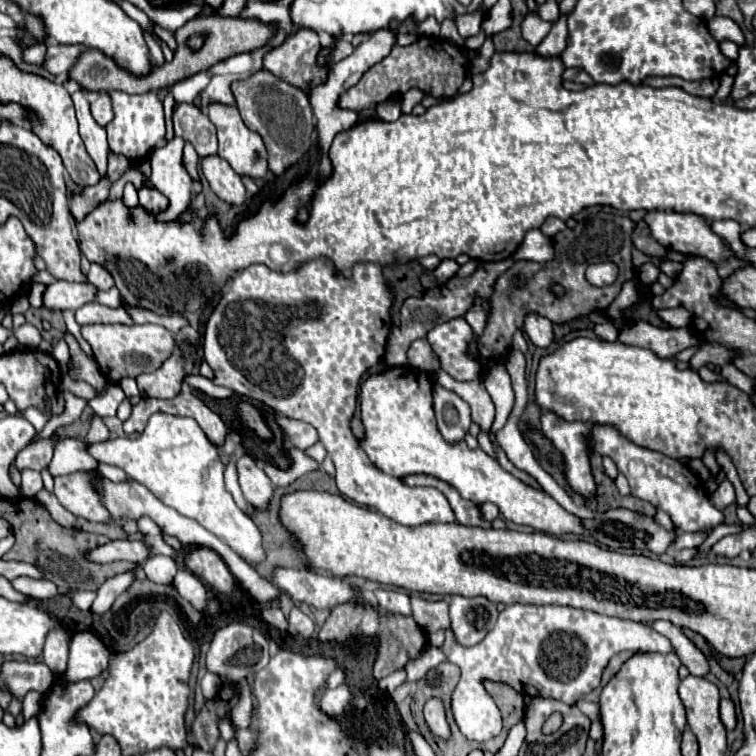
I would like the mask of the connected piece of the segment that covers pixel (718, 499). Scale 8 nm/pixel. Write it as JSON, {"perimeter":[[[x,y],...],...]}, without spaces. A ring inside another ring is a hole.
{"perimeter":[[[724,479],[724,481],[720,483],[720,487],[718,487],[718,491],[714,491],[714,493],[710,495],[710,501],[712,501],[718,509],[724,509],[726,505],[734,503],[736,497],[734,497],[734,487],[732,487],[732,483],[730,483],[728,479]]]}

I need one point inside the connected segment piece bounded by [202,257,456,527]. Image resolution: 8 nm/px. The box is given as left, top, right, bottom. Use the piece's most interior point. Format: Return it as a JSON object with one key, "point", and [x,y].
{"point":[268,326]}

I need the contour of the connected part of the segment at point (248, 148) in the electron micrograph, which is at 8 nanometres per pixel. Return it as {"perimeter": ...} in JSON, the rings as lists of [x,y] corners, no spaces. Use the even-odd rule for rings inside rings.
{"perimeter":[[[212,103],[208,107],[208,117],[214,123],[216,131],[218,131],[218,157],[226,159],[230,163],[230,167],[238,173],[238,175],[246,175],[252,179],[262,179],[268,173],[268,153],[266,147],[262,143],[262,137],[256,131],[250,131],[238,109],[234,105],[222,105],[222,103]]]}

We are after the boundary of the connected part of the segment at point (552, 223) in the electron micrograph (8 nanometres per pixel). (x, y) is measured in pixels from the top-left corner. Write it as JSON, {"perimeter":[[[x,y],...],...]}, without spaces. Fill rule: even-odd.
{"perimeter":[[[548,217],[548,219],[544,221],[544,225],[540,227],[540,231],[542,231],[546,237],[552,237],[554,233],[558,233],[558,231],[562,231],[562,229],[566,229],[566,223],[564,223],[562,219],[558,219],[558,217]]]}

